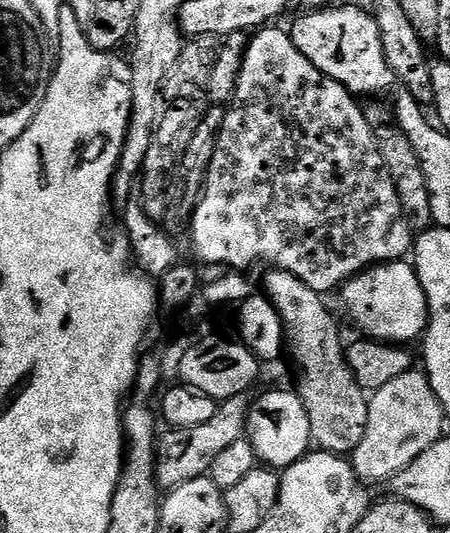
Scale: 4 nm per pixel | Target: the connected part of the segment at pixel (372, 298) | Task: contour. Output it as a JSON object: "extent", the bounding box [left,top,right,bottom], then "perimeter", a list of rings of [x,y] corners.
{"extent":[341,262,427,345],"perimeter":[[[410,262],[381,263],[377,267],[368,267],[360,275],[348,279],[341,288],[341,294],[348,317],[367,334],[364,336],[368,340],[411,345],[427,330],[427,294],[419,280],[419,272]]]}

